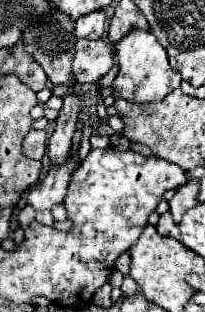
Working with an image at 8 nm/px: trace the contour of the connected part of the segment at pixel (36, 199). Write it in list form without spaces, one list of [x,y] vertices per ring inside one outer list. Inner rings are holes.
[[[67,156],[63,164],[51,166],[49,174],[29,190],[27,202],[35,210],[51,210],[55,204],[61,204],[67,192],[67,184],[71,180],[71,172],[75,170],[77,164],[79,164],[79,158]]]

